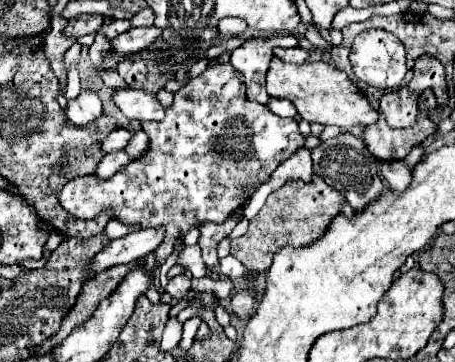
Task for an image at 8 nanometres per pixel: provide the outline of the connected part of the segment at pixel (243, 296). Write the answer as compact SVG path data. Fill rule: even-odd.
M244 289L244 291L236 291L232 295L232 313L236 313L238 317L248 317L252 315L256 305L256 299L252 297L252 289Z

